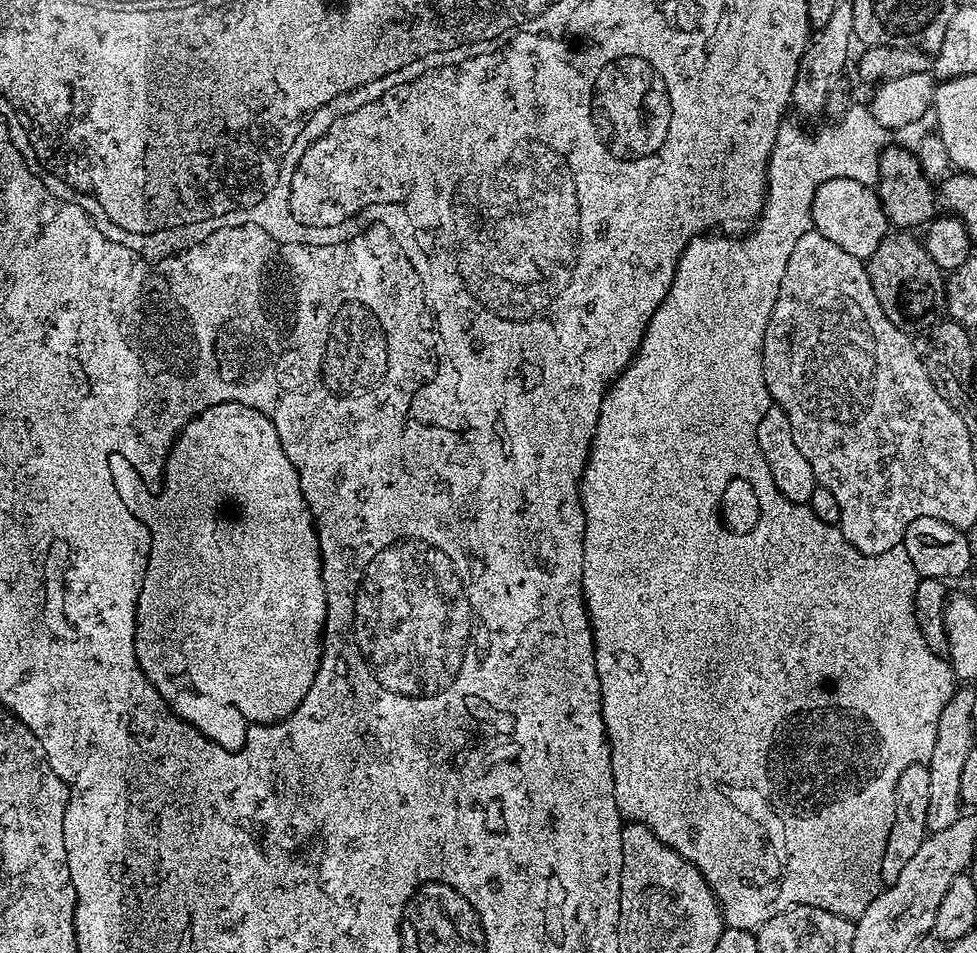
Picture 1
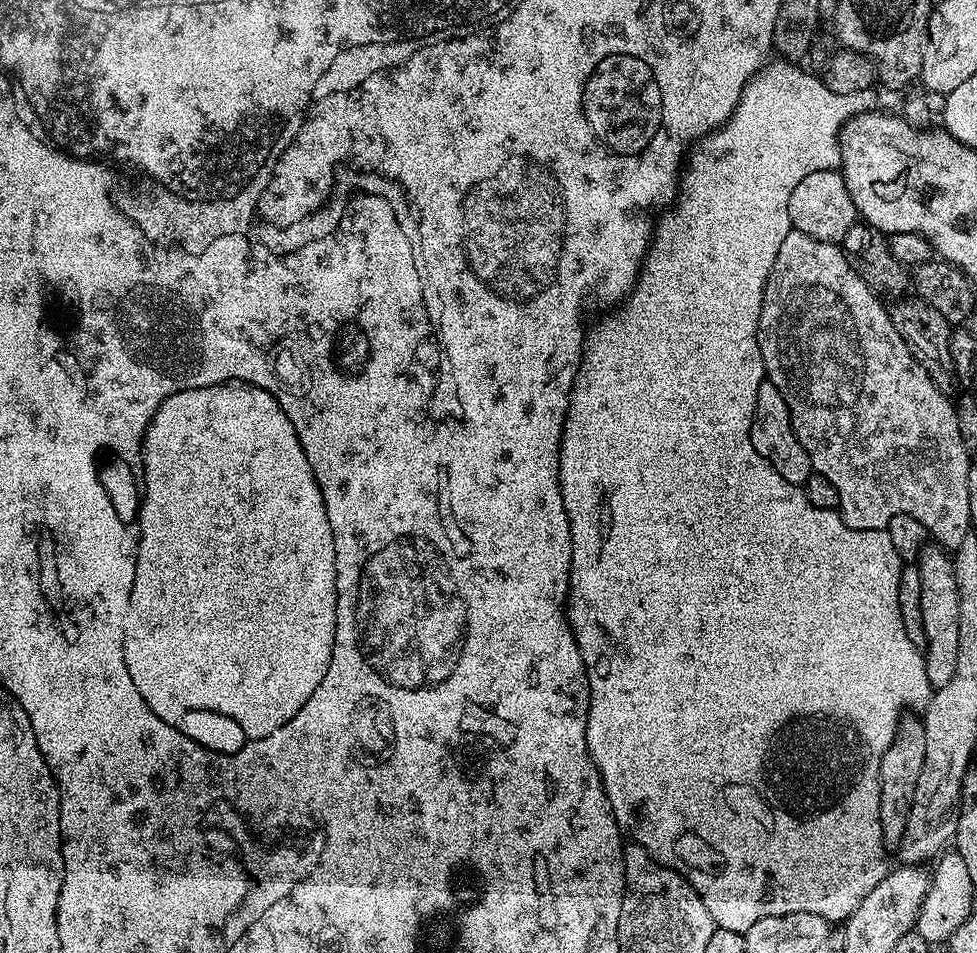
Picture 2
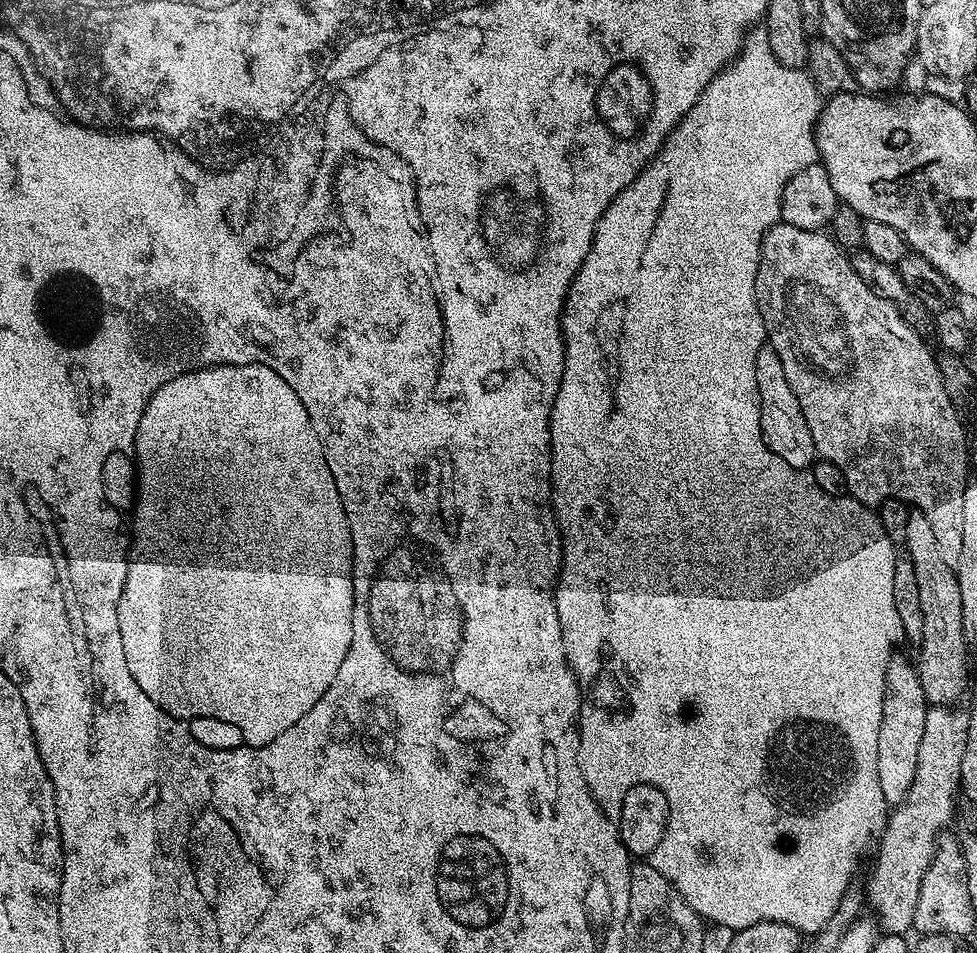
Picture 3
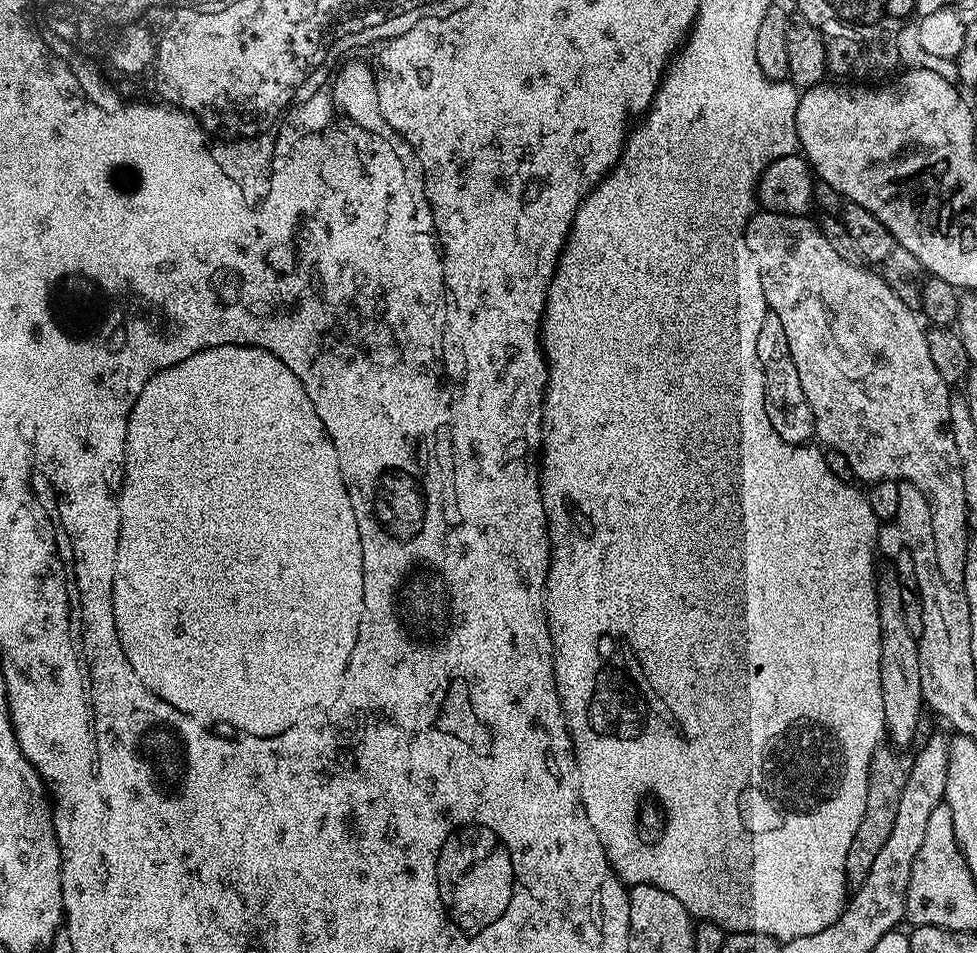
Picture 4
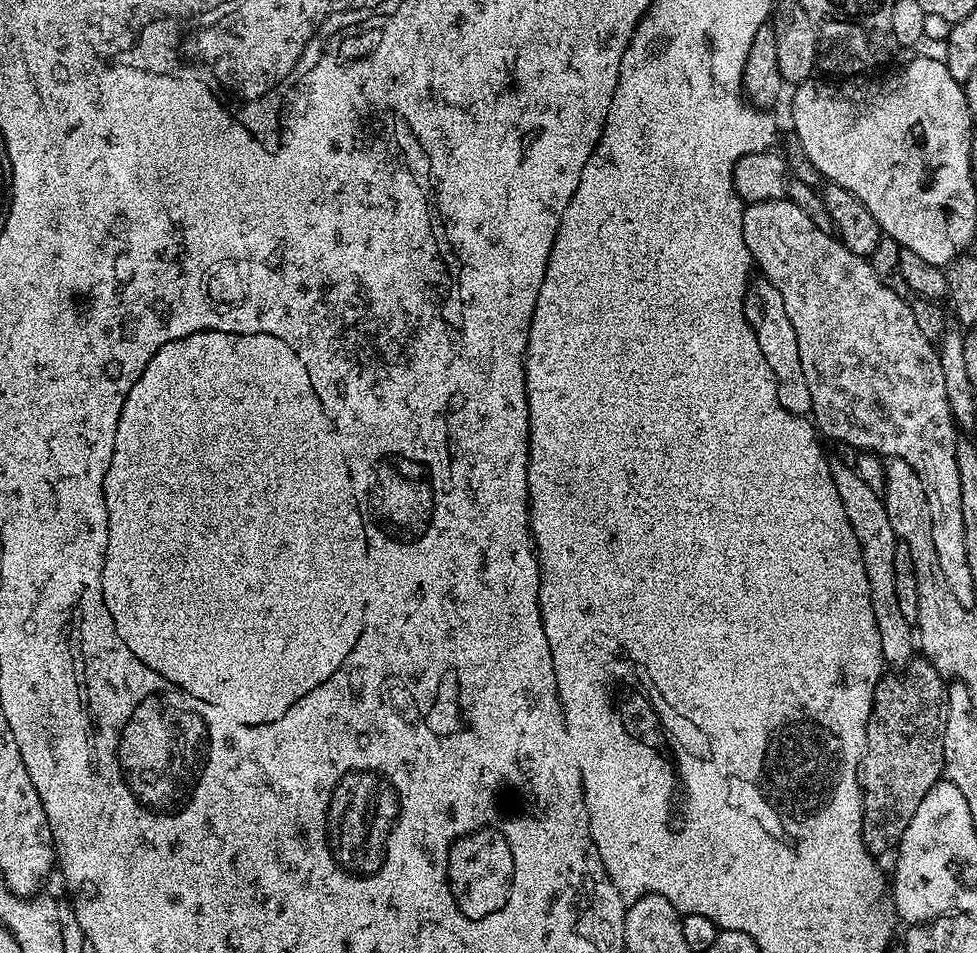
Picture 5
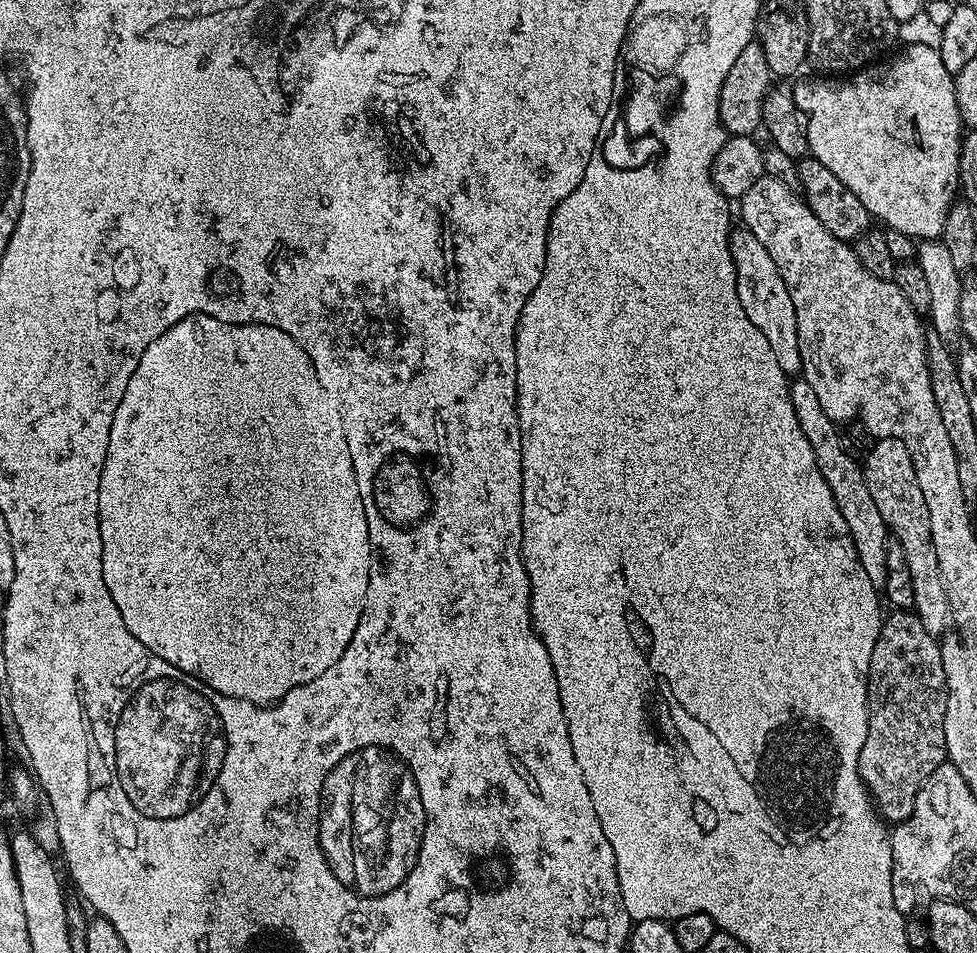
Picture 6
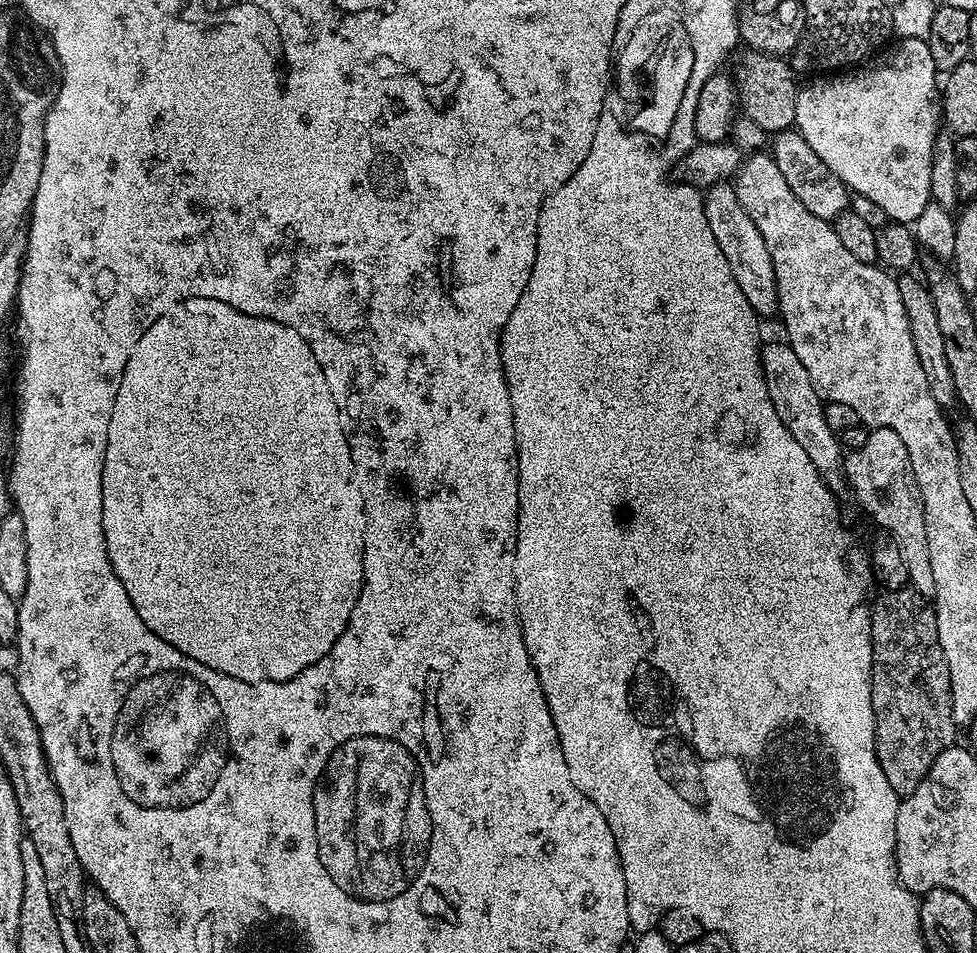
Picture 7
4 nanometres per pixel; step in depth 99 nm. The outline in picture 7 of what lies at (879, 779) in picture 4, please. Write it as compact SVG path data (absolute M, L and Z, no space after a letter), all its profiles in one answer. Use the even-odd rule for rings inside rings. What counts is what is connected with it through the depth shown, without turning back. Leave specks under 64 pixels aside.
M905 586L894 590L885 591L884 596L875 597L871 605L872 610L872 709L874 710L874 722L876 723L876 757L882 766L882 774L886 774L886 782L894 786L896 795L903 798L914 791L922 782L922 778L930 770L934 758L943 748L953 747L957 743L956 732L958 725L952 717L952 695L950 694L950 670L946 662L946 654L942 654L942 642L938 642L938 622L936 621L936 609L930 603L929 597L918 594L916 589Z

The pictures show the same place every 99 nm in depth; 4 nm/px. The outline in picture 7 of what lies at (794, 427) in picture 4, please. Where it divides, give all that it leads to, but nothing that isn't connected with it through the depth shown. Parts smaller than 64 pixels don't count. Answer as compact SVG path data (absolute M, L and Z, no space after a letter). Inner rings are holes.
M724 181L707 189L704 192L704 209L706 220L710 222L710 230L730 265L734 280L746 300L750 302L751 308L759 317L775 317L779 313L780 299L777 296L773 259L770 258L770 252L766 248L765 239L758 231L758 226L738 202L735 187L729 181Z

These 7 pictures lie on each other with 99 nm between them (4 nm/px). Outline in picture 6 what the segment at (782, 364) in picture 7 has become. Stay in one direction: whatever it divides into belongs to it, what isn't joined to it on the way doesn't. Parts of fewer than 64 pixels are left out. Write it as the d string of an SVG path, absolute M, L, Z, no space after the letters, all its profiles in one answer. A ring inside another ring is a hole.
M802 378L791 381L788 397L794 406L794 414L798 416L798 426L802 434L806 434L806 442L810 442L810 450L814 450L814 458L818 462L818 470L822 470L822 478L826 478L826 486L830 486L830 494L834 494L834 502L838 502L838 510L846 522L846 530L850 530L850 538L854 542L854 550L858 550L858 562L862 562L862 570L870 577L870 582L878 590L886 586L886 546L890 533L882 514L878 514L878 506L866 490L866 478L861 461L847 455L841 447L841 429L837 421L832 420L826 410L818 402L810 382Z

